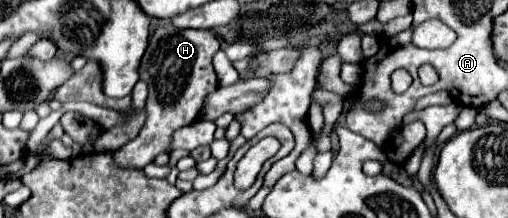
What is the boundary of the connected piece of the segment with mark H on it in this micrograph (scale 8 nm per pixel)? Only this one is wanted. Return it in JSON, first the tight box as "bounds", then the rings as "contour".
{"bounds":[113,29,219,169],"contour":[[[155,29],[139,65],[139,79],[149,85],[149,97],[145,105],[147,119],[139,135],[115,151],[113,157],[117,165],[143,169],[159,153],[169,153],[173,133],[177,129],[199,119],[205,97],[217,89],[217,75],[211,65],[211,59],[217,51],[219,41],[207,29]]]}

